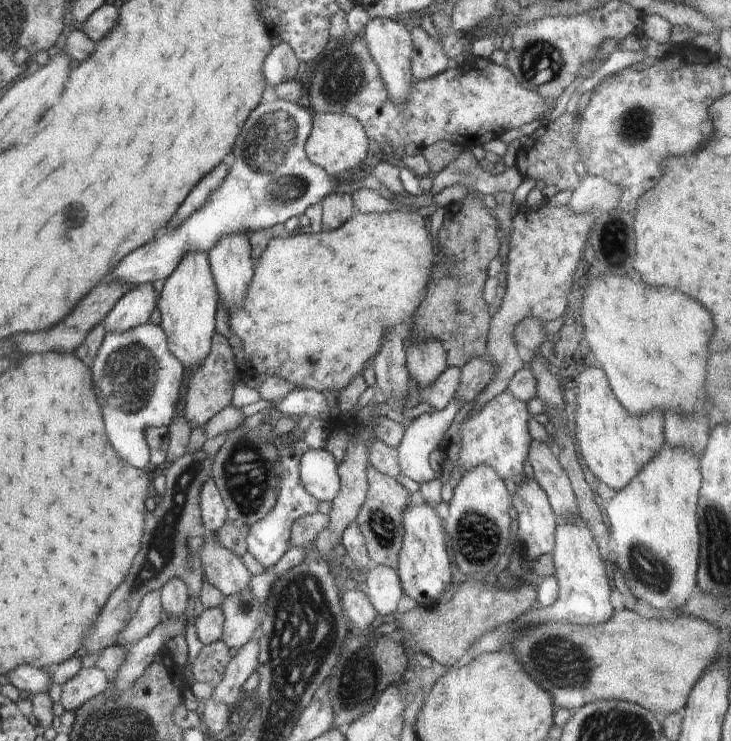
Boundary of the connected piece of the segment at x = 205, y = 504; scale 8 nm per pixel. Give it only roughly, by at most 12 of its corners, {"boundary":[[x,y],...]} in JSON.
{"boundary":[[212,478],[200,488],[200,514],[208,534],[226,520],[227,508]]}

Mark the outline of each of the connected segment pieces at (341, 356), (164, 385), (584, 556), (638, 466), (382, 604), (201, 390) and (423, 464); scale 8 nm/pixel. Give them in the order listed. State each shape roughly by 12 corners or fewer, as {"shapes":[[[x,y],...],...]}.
{"shapes":[[[416,210],[272,238],[247,367],[339,392],[420,306]],[[162,326],[106,333],[88,365],[112,446],[150,462],[183,365]],[[582,516],[557,520],[556,602],[482,634],[468,654],[501,651],[514,630],[594,626],[613,615],[600,550]],[[583,369],[576,438],[614,492],[666,445],[660,412],[630,414],[604,370]],[[382,564],[360,583],[377,614],[398,614],[405,595],[397,571]],[[215,332],[189,372],[184,418],[192,430],[230,406],[238,368]],[[460,408],[423,413],[397,448],[400,476],[420,485],[439,473],[428,458]]]}

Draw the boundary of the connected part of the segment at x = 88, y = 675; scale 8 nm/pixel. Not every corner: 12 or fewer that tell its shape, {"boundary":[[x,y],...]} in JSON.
{"boundary":[[82,667],[62,685],[60,702],[74,712],[102,694],[109,676]]}

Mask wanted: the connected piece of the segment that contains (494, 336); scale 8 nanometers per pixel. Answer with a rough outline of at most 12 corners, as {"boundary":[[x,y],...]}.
{"boundary":[[545,201],[513,219],[507,290],[491,317],[498,372],[471,413],[526,364],[526,317],[564,317],[595,214]]}

